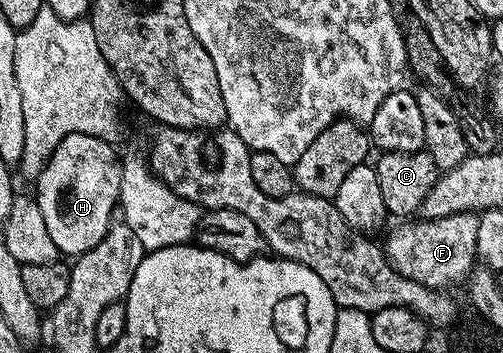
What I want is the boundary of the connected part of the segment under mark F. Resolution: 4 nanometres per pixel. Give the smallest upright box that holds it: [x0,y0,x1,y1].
[384,212,478,290]

